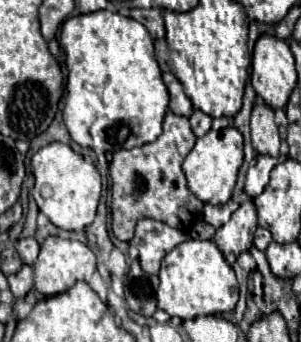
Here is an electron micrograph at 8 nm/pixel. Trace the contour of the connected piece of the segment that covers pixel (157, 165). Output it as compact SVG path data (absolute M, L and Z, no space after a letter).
M172 111L166 113L162 135L142 147L120 149L114 153L110 163L112 177L112 233L120 241L130 241L134 237L134 227L138 219L150 217L186 231L200 215L204 203L188 189L186 175L182 171L182 159L194 147L196 137L190 129L186 117L178 117Z

